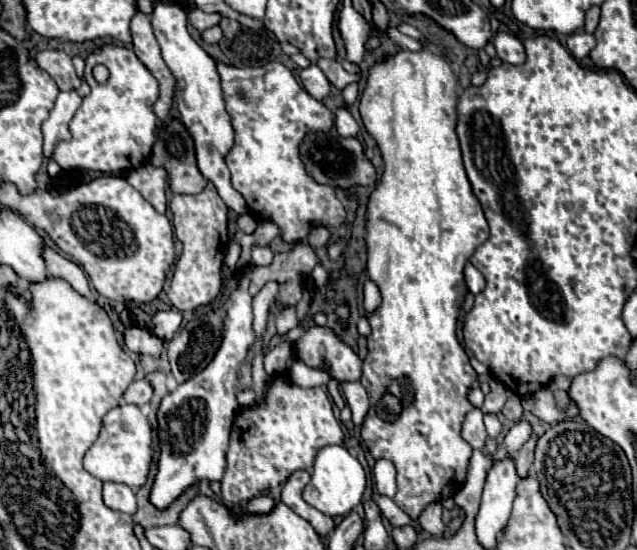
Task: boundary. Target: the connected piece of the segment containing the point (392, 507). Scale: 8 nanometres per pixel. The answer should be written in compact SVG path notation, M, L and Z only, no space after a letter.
M374 493L372 495L372 499L378 503L378 507L380 507L380 511L386 515L386 519L392 523L392 525L412 525L414 529L418 529L420 525L416 523L416 521L412 521L392 499L388 499L388 497L382 497L382 495L378 495L378 493Z

